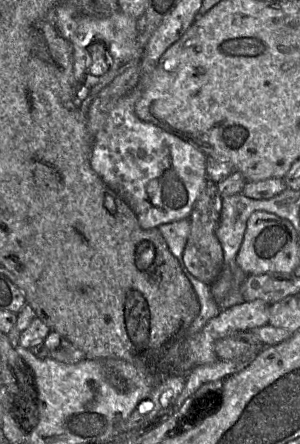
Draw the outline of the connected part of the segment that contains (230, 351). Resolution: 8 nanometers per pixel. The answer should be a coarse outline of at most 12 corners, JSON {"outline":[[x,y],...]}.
{"outline":[[252,331],[215,344],[218,359],[233,360],[265,346]]}

